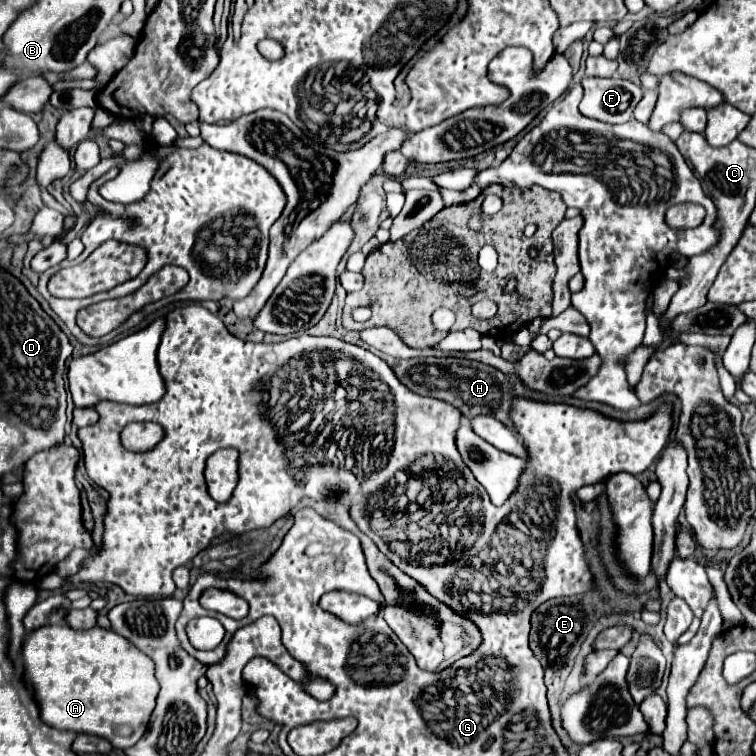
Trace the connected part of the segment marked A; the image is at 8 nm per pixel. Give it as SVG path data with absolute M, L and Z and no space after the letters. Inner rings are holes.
M45 626L41 630L33 630L33 634L27 636L23 644L23 662L23 678L29 682L35 694L35 700L41 710L41 720L51 728L99 736L109 740L117 750L127 750L145 734L159 692L155 664L147 658L147 654L137 650L127 638L119 636L117 632L99 626L91 630L73 630L69 626Z

